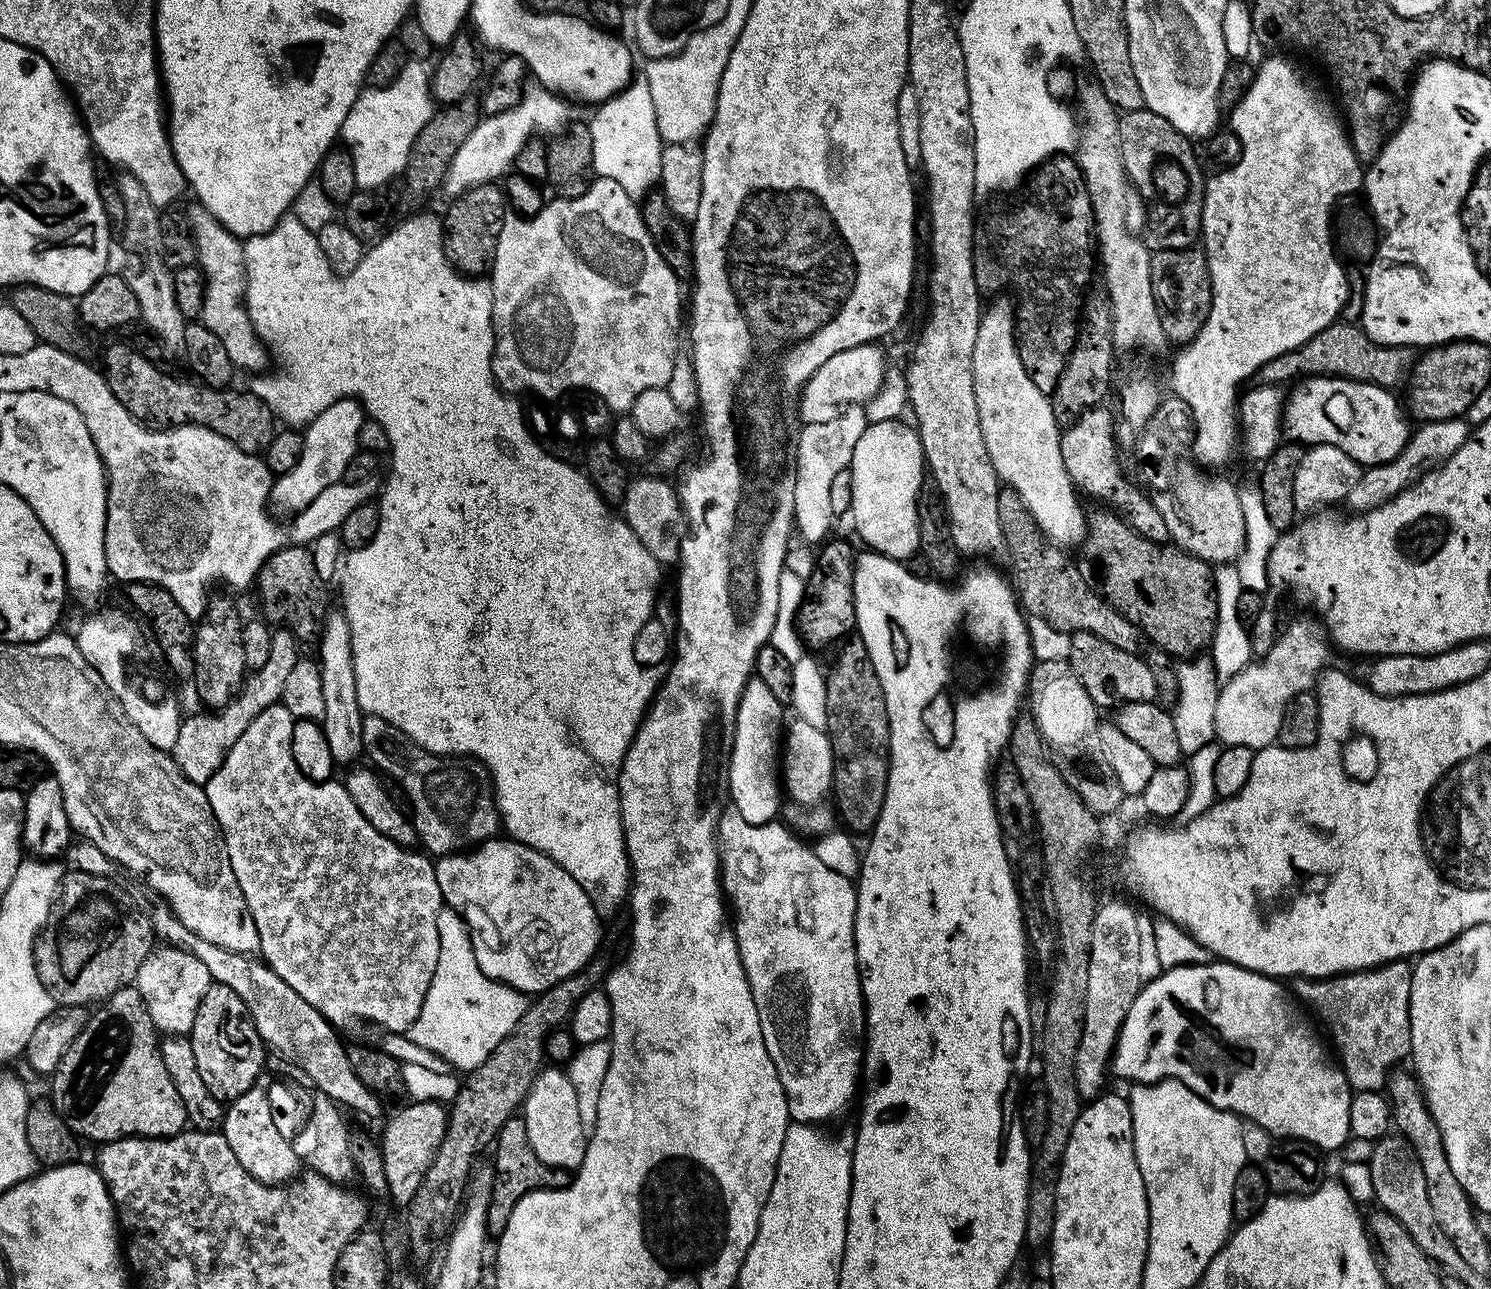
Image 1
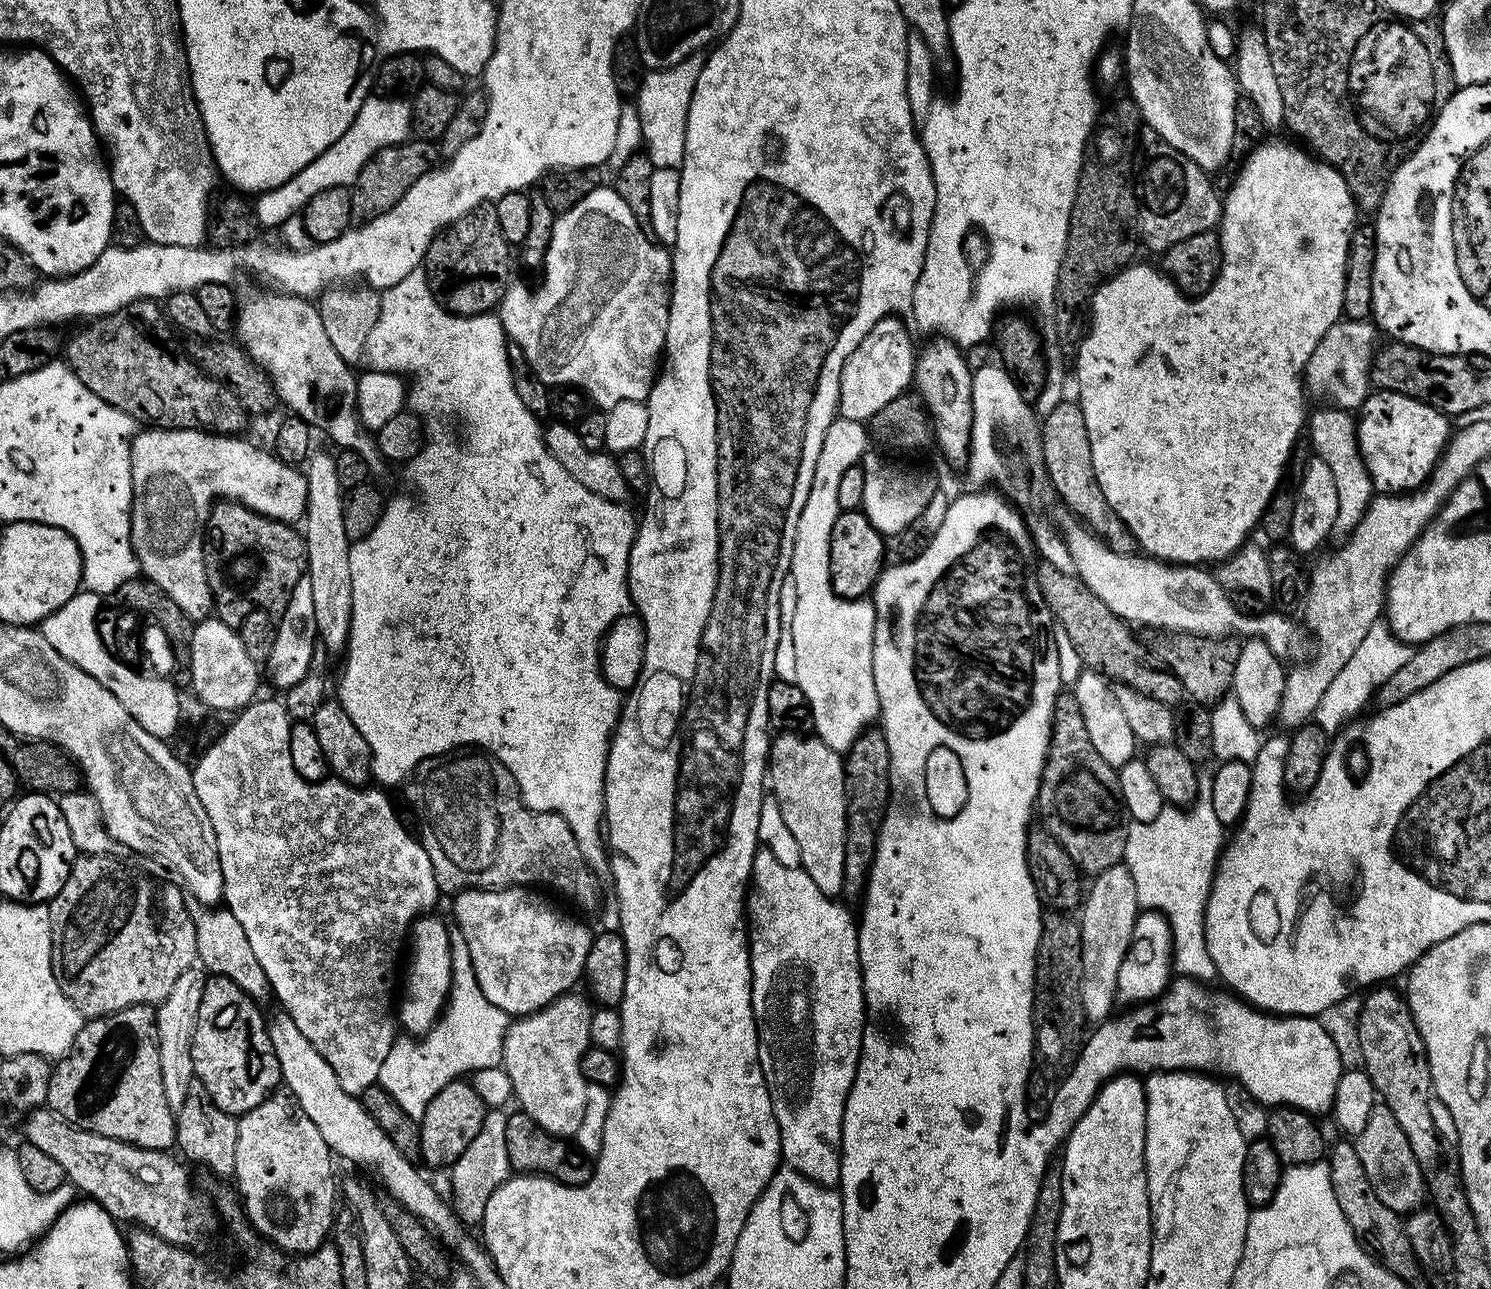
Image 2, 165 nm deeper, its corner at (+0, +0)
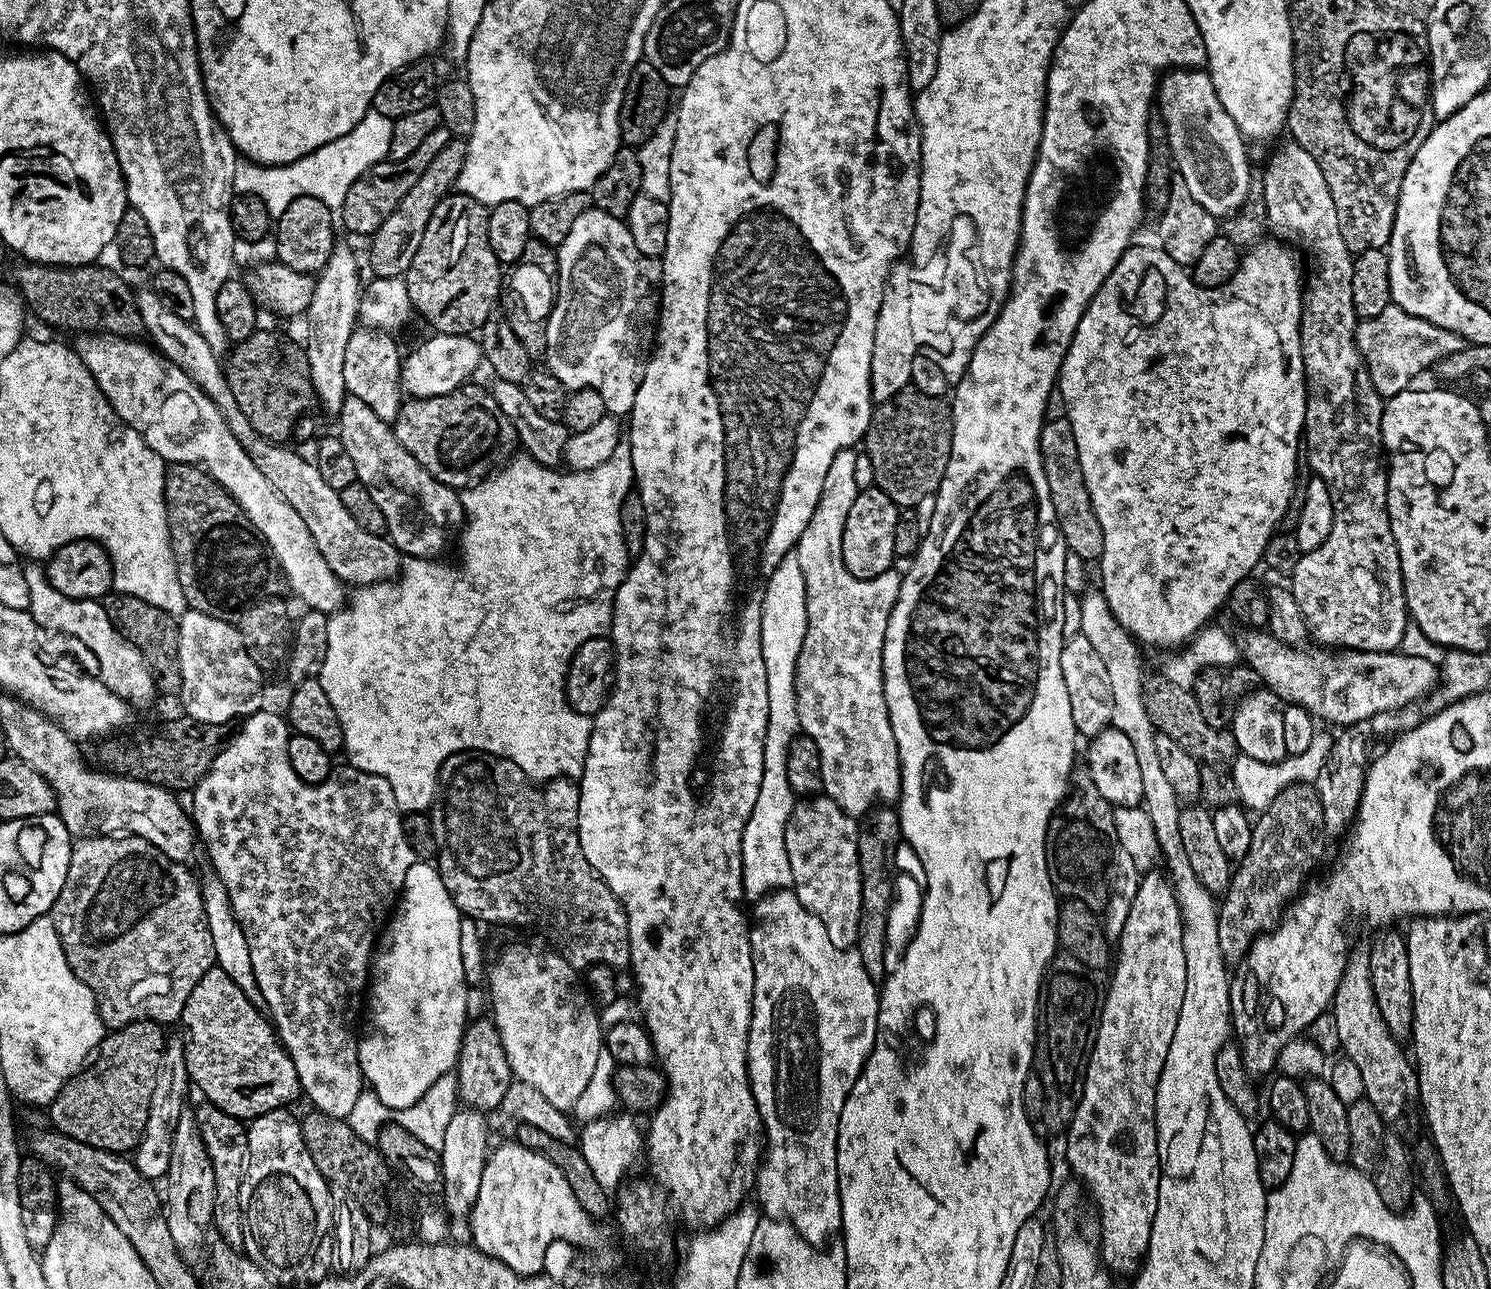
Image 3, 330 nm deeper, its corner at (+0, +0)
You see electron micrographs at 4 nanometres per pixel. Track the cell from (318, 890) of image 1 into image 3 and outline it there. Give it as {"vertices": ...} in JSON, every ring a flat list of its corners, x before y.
{"vertices":[[261,710,247,717,241,724,244,725,235,729,226,747,220,751,218,758,214,758,214,766,210,766,199,784,191,789,190,819,199,843,201,840,208,851,208,860,212,863,211,871,222,882,222,886,226,886,226,894,230,898,236,921,242,926,242,934,246,934,246,946,250,946,250,962,254,962,254,976,264,999,263,1005,278,1031,281,1044,288,1051,288,1057,294,1062,294,1070,298,1070,301,1093,306,1100,308,1096,315,1111,330,1114,339,1120,347,1120,354,1102,357,1102,360,1092,366,1088,364,1072,360,1068,358,1036,352,1033,352,1016,348,1013,348,1003,358,999,360,991,369,987,372,957,378,937,390,913,395,909,400,893,404,891,406,874,414,863,414,855,403,832,402,813,398,802,394,802,394,790,390,790,390,782,386,782,386,778,351,766,343,766,344,768,337,767,322,784,307,784,302,782,302,778,298,778,298,774,294,774,294,766,290,766,290,725,281,713,279,716,276,712]]}

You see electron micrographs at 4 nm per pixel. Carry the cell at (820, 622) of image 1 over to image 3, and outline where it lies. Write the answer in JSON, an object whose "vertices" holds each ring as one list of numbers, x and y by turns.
{"vertices":[[881,488,860,489,842,530,842,562,846,562,846,570,850,570,854,578,873,580,889,571,887,568,897,559,894,554,894,526,898,526,900,511]]}

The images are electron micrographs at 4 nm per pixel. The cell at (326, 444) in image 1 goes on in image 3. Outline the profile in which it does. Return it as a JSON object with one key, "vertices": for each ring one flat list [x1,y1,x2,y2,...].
{"vertices":[[429,335,429,340,424,340,412,353,403,357,400,366,400,387,405,397,421,400,434,398,442,394,450,394,450,390,461,388,469,383,476,372,476,367,481,367,482,353,480,345,472,336,441,336]]}

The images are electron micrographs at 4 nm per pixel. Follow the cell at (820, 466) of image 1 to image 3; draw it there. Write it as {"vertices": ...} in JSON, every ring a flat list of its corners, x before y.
{"vertices":[[850,448,834,454,834,462,830,462,830,470,826,470,826,479,822,481,818,506,814,506,814,514,810,514,810,522,806,522,806,530,802,530,794,549,806,582,808,619,806,638,796,663,796,709,800,732,814,738,820,751,823,795,829,796,846,815,864,818,881,802,900,799,900,755,884,693,884,639,888,619,898,598,900,580,888,580,887,575,859,580,846,570,846,562,842,562,842,530,846,526,850,506,854,506,854,498,860,492,858,482,854,482,856,458,857,453]]}

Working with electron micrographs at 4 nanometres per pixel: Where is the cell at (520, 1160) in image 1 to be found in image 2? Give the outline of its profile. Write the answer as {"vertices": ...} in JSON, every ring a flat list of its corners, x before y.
{"vertices":[[522,1110,509,1111,506,1122,506,1149,509,1155,509,1166,516,1174,547,1176,560,1184,579,1186,592,1177,593,1161,585,1156,575,1143,563,1136,552,1136,542,1130]]}

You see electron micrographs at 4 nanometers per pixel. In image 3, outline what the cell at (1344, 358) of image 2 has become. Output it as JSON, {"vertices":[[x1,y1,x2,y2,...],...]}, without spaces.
{"vertices":[[1388,304,1382,314,1374,318,1360,320,1356,326,1356,345,1364,355,1364,364,1370,374,1370,382,1374,390,1382,398,1396,396,1413,387,1419,372,1431,369,1442,358,1450,354,1458,354,1466,346,1466,342,1458,334,1450,330,1442,330,1442,326,1434,326,1426,322,1426,318,1418,318,1414,314,1406,314,1396,304]]}

